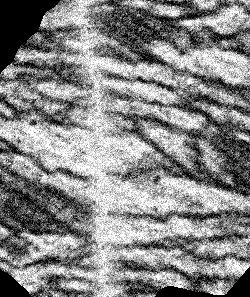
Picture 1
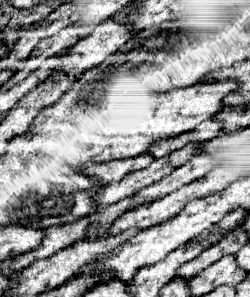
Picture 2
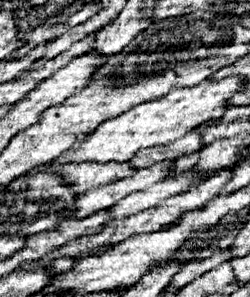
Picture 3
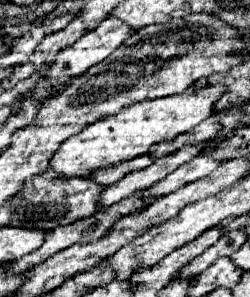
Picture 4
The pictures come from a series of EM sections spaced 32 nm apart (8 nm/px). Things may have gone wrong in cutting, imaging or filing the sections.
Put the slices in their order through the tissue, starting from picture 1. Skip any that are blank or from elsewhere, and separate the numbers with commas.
1, 3, 2, 4

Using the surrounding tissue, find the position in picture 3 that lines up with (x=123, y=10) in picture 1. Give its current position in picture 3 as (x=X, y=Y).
(x=214, y=250)

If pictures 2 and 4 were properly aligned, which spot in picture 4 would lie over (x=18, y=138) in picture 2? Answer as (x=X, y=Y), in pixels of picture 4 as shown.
(x=23, y=134)

